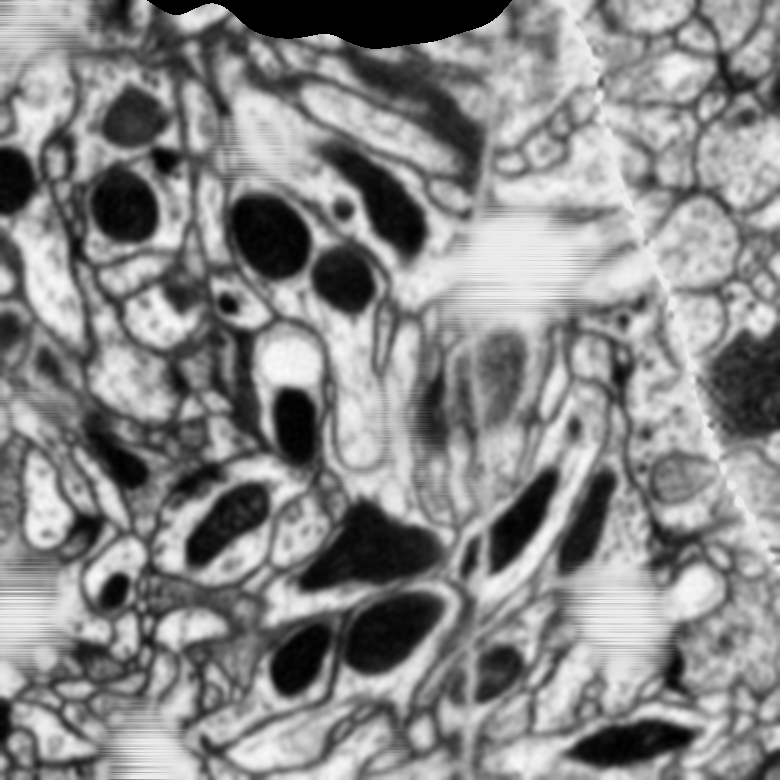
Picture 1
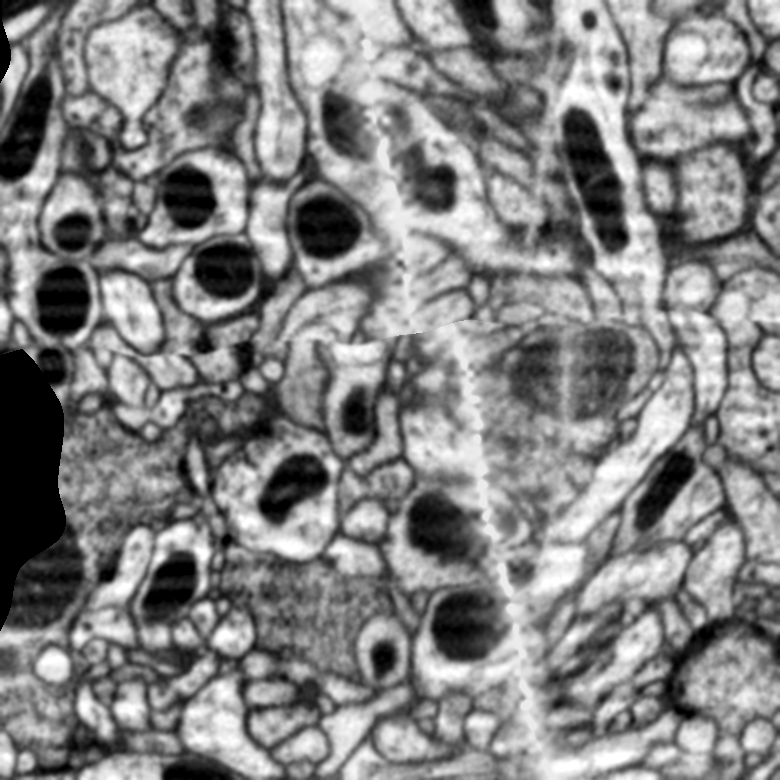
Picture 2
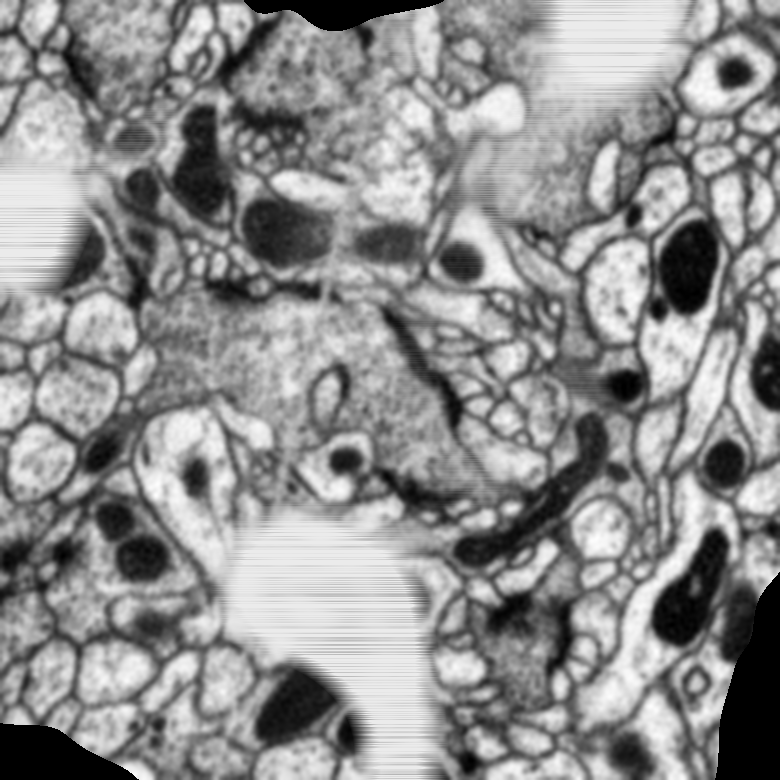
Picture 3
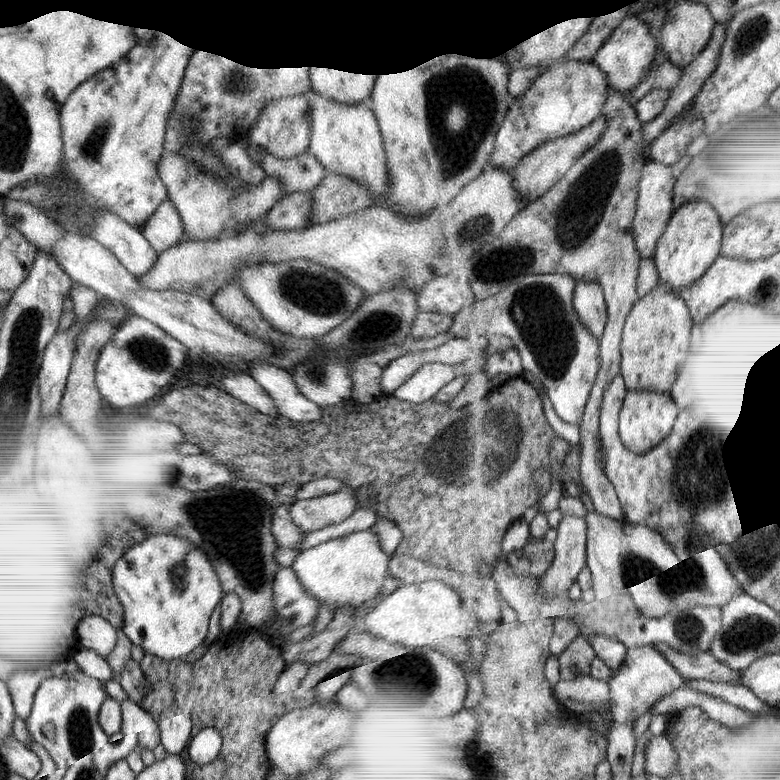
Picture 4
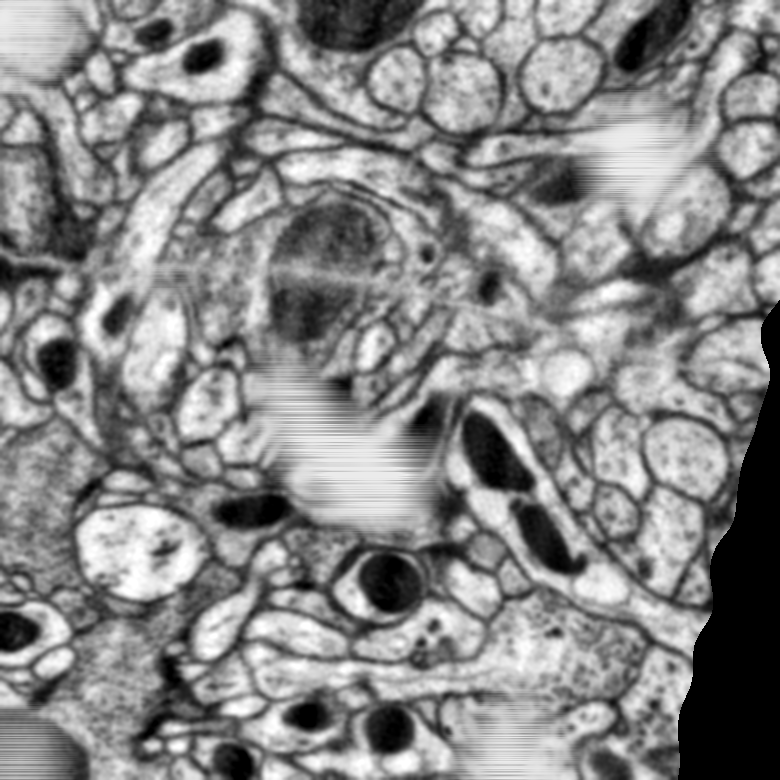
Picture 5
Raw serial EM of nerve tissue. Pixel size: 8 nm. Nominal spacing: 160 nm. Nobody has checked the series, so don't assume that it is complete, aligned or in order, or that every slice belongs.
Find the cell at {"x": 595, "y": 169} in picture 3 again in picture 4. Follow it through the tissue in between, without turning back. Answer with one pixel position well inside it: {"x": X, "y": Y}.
{"x": 207, "y": 746}

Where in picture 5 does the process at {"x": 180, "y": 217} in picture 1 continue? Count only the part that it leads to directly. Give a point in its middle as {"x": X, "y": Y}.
{"x": 444, "y": 628}

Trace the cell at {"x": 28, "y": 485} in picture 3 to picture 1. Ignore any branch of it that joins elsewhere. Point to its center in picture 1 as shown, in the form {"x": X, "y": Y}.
{"x": 743, "y": 156}

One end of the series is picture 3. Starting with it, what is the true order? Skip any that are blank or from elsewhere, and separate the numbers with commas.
3, 4, 5, 2, 1

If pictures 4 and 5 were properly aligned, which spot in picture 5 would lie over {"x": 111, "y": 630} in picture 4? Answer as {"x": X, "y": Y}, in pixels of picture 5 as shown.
{"x": 93, "y": 602}

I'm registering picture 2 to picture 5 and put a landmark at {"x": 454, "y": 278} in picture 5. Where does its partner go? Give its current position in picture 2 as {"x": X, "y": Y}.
{"x": 556, "y": 238}

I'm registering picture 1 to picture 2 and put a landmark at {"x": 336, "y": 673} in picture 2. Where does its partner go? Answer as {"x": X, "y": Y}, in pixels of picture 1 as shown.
{"x": 246, "y": 688}

